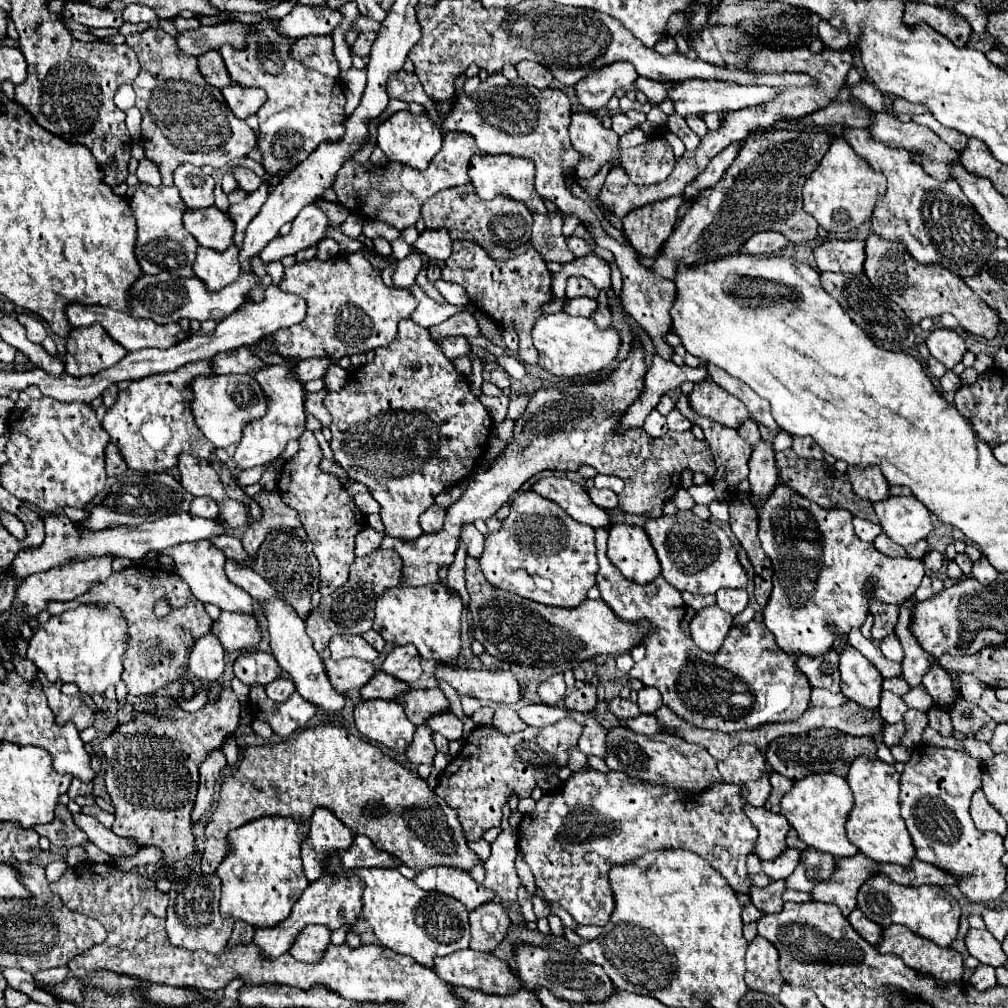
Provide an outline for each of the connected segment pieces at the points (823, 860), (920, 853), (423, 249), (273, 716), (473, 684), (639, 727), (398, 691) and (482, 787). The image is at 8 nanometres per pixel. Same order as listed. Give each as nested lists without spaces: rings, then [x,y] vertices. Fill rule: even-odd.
[[[808,848],[808,850],[804,850],[794,874],[790,874],[786,878],[786,886],[794,888],[794,890],[810,892],[818,882],[830,878],[832,872],[834,872],[834,858],[826,852]]]
[[[918,744],[904,766],[900,780],[900,806],[906,828],[916,848],[916,858],[958,876],[958,888],[970,902],[996,900],[1006,890],[1006,868],[1000,858],[1006,852],[1002,836],[976,830],[968,806],[972,794],[982,788],[982,764],[966,750]]]
[[[438,228],[438,230],[424,230],[420,232],[418,240],[412,244],[412,248],[428,258],[436,258],[436,260],[446,260],[452,252],[452,240],[446,232],[446,228]]]
[[[250,686],[250,706],[252,716],[268,722],[278,736],[290,736],[316,712],[316,706],[304,700],[298,692],[294,692],[286,702],[274,704],[274,700],[266,696],[264,686]]]
[[[438,664],[436,678],[442,678],[448,684],[452,684],[460,696],[472,696],[482,702],[514,704],[522,698],[520,684],[510,670],[452,670],[444,664]]]
[[[640,714],[638,718],[632,718],[632,720],[620,720],[620,724],[634,730],[634,732],[640,732],[640,734],[664,732],[664,728],[658,724],[656,716],[646,716],[646,714]]]
[[[376,672],[376,676],[370,680],[370,684],[366,684],[366,688],[360,690],[362,700],[372,700],[372,698],[394,698],[394,696],[402,696],[402,692],[408,692],[410,686],[402,684],[402,680],[396,680],[394,676],[386,674],[386,672]]]
[[[564,718],[552,726],[526,728],[516,734],[500,734],[492,726],[480,726],[480,740],[468,740],[460,754],[446,766],[448,776],[438,778],[436,794],[444,798],[450,808],[456,808],[458,820],[468,840],[482,838],[484,830],[500,826],[502,806],[510,794],[528,798],[532,788],[540,782],[558,774],[568,762],[568,748],[576,746],[582,736],[582,724],[572,718]]]

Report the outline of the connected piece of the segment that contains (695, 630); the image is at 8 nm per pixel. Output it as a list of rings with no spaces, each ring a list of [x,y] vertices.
[[[718,606],[696,610],[696,614],[690,620],[692,640],[704,652],[718,652],[718,648],[722,648],[722,642],[730,632],[730,626],[732,616],[728,612],[722,612]]]

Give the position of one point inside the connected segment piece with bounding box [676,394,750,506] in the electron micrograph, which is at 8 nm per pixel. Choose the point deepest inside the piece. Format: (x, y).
(731, 452)

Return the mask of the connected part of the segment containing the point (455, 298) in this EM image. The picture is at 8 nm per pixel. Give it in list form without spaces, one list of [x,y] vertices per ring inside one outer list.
[[[438,280],[434,284],[438,288],[438,292],[450,302],[450,304],[456,304],[456,306],[464,306],[470,302],[468,294],[464,292],[464,288],[460,284],[452,284],[452,282],[446,282],[446,280]]]

